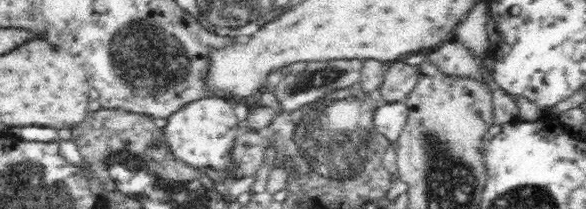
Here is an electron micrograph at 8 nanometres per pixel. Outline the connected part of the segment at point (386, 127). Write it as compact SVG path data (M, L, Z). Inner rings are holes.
M405 100L388 101L373 111L374 129L381 134L386 141L398 141L403 131L403 125L407 122L410 108Z

